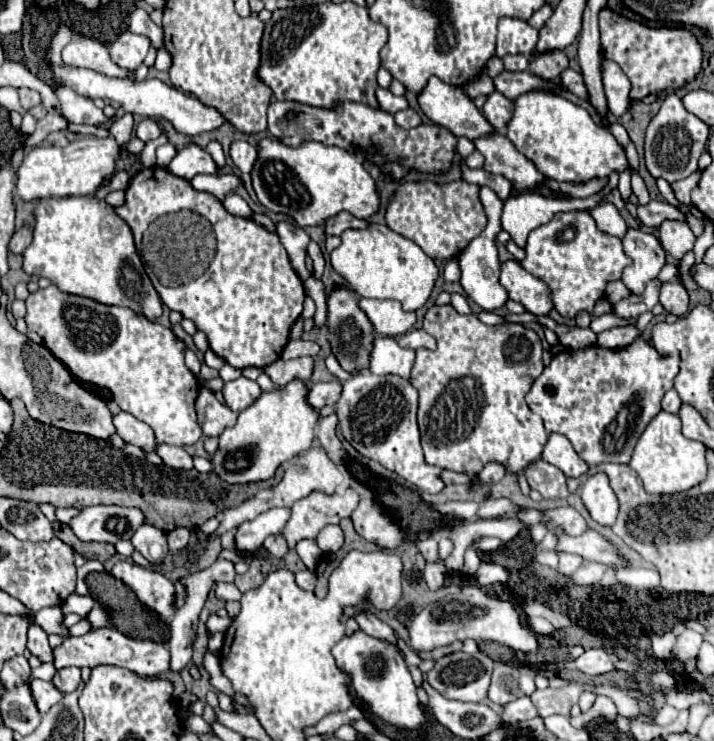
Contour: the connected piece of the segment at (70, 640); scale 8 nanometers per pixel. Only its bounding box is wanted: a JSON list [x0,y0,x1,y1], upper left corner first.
[53,627,169,677]

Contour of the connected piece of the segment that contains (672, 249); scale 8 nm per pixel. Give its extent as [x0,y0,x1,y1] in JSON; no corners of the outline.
[659,221,695,261]

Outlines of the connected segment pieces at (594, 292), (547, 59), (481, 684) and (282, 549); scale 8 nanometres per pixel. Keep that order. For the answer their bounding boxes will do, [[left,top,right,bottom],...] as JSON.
[[521,211,631,319],[529,51,569,81],[429,651,493,703],[263,535,289,559]]

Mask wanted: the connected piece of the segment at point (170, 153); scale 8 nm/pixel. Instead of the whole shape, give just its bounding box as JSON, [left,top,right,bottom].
[157,143,177,167]

